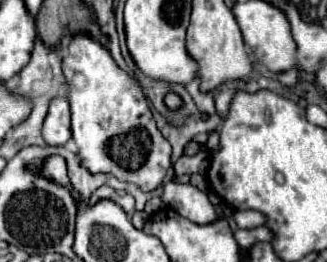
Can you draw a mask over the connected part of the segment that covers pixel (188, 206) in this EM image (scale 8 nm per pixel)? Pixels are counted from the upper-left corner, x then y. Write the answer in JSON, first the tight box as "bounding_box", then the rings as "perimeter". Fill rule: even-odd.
{"bounding_box":[163,181,217,225],"perimeter":[[[169,181],[165,183],[165,191],[163,191],[163,201],[175,209],[179,215],[187,217],[193,223],[205,225],[215,221],[217,211],[215,207],[209,203],[207,193],[199,191],[197,187],[189,185],[189,183],[179,183],[179,181]]]}

